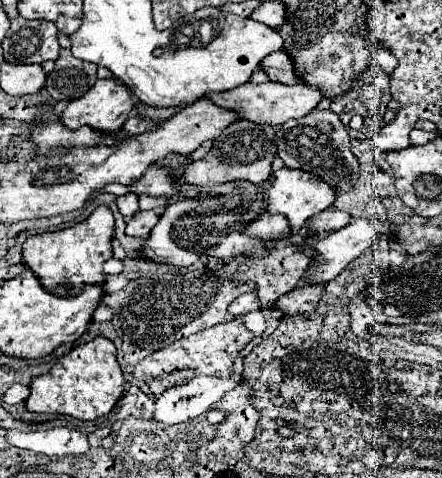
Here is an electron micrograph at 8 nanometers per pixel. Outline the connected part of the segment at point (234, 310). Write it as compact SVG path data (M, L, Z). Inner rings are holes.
M242 294L228 306L228 312L232 318L240 318L252 310L258 310L258 308L260 308L260 304L258 304L258 298L254 294Z

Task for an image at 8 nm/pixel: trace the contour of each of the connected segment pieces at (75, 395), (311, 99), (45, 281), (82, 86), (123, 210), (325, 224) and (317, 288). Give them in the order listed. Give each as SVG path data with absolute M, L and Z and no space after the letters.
M94 338L92 342L80 344L64 354L48 374L36 376L30 384L30 396L26 400L26 408L30 412L50 412L50 414L66 414L78 420L96 420L106 416L116 406L118 398L124 394L124 376L120 364L116 360L114 342L108 338Z
M246 82L234 90L220 92L220 94L206 94L206 98L214 100L222 108L232 108L238 112L238 118L254 120L260 124L284 124L290 118L304 118L308 112L312 112L318 102L322 100L324 92L318 86L310 86L306 82L298 82L294 86L280 84L280 82L266 82L266 84L252 84Z
M96 206L96 210L82 222L30 236L22 246L22 262L40 276L42 286L60 296L80 294L84 284L102 284L106 274L102 264L112 258L112 240L114 236L114 216L108 206Z
M60 50L54 70L48 74L46 90L56 102L72 102L96 84L96 64L76 60L70 50Z
M124 194L118 198L118 210L124 218L130 218L138 212L138 196L134 194Z
M330 206L330 208L314 214L306 222L306 226L310 230L326 230L326 232L330 232L330 230L338 230L340 226L346 226L350 220L352 220L352 216L350 216L348 210L336 210L336 208Z
M304 284L304 286L296 286L288 294L280 296L278 302L276 302L276 306L286 316L312 312L316 308L318 300L322 298L324 290L326 290L326 284Z

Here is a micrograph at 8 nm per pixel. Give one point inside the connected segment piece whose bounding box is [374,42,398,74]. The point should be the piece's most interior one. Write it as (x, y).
(388, 62)

